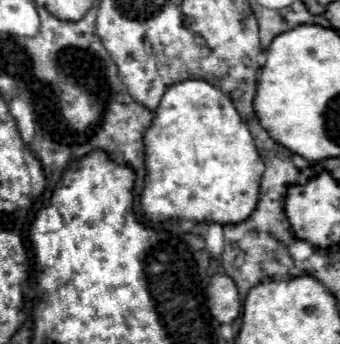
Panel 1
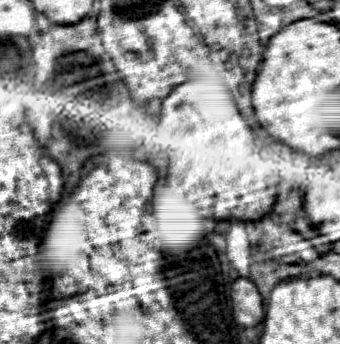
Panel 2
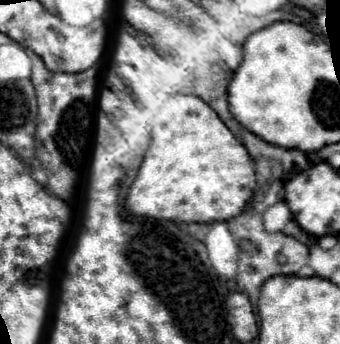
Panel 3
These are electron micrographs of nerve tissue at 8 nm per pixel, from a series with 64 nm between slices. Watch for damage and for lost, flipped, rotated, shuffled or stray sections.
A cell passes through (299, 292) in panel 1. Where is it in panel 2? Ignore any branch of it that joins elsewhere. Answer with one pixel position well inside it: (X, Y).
(316, 329)

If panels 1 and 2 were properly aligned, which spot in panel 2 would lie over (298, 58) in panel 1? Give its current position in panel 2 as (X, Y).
(297, 55)

